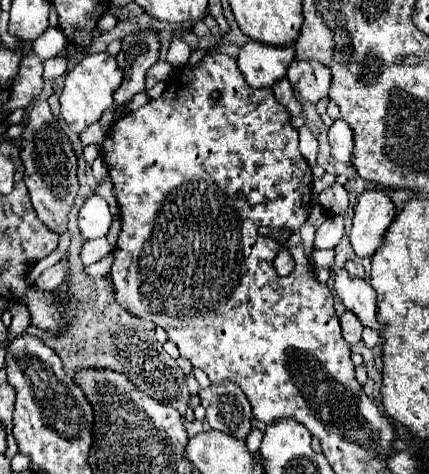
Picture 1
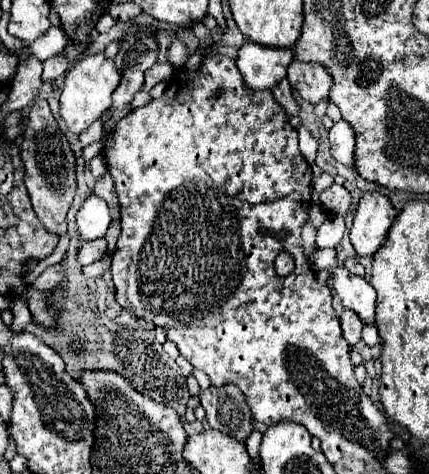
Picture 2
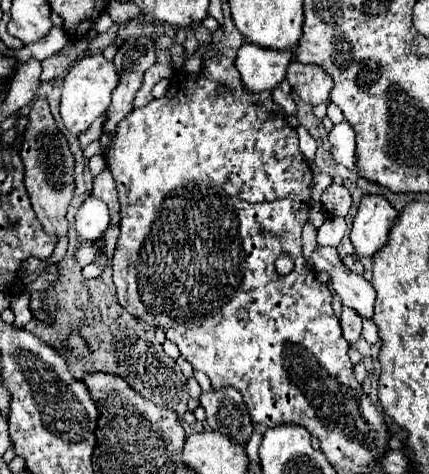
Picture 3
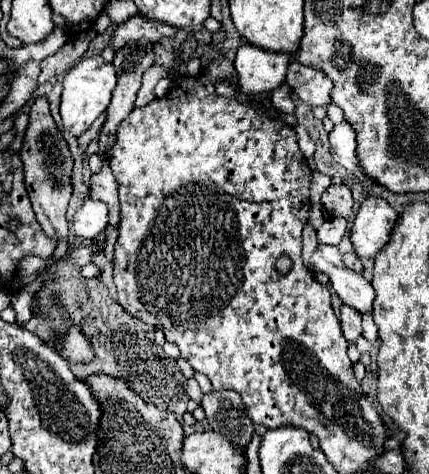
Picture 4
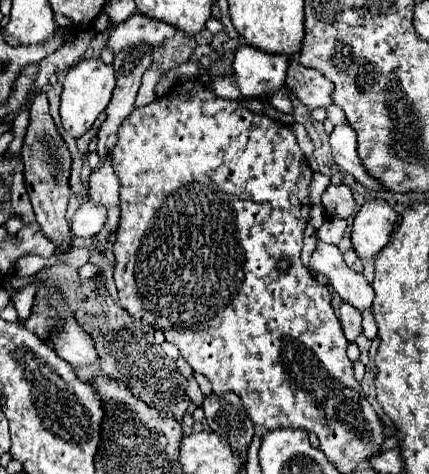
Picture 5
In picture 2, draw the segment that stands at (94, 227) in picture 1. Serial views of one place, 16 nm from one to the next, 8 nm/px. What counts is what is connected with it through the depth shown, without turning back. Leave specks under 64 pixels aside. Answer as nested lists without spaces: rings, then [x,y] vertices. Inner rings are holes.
[[[90,196],[84,206],[78,210],[78,232],[82,240],[94,240],[102,238],[112,222],[108,204],[100,196]]]

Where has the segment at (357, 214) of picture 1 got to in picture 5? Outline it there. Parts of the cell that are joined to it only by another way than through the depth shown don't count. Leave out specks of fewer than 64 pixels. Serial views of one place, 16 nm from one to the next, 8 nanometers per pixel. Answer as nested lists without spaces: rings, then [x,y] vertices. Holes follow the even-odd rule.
[[[370,198],[362,204],[352,226],[352,244],[360,258],[374,258],[392,238],[398,214],[386,200]]]

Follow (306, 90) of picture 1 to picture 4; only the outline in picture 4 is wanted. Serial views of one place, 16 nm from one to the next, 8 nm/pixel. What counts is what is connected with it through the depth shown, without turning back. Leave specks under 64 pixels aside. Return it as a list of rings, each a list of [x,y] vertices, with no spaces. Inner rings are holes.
[[[292,60],[288,66],[286,82],[290,84],[292,92],[296,92],[300,96],[300,100],[310,104],[312,108],[316,108],[320,104],[328,106],[332,102],[330,100],[332,80],[320,68],[304,66],[298,60]]]

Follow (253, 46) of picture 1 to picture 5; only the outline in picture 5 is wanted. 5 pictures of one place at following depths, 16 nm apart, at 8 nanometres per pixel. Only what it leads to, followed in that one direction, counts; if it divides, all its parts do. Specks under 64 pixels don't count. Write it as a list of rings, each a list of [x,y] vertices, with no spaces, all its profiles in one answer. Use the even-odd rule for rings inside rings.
[[[242,44],[236,52],[236,58],[232,62],[232,76],[220,76],[212,80],[212,88],[216,96],[222,98],[230,98],[230,100],[240,100],[240,98],[248,98],[248,96],[268,96],[276,90],[282,88],[284,80],[286,80],[286,70],[288,70],[290,58],[286,54],[270,54],[258,48],[252,48],[248,44]]]

